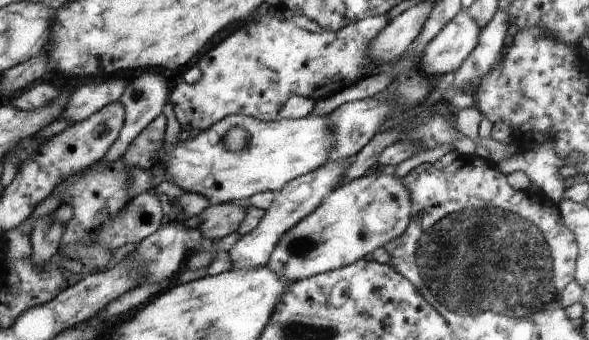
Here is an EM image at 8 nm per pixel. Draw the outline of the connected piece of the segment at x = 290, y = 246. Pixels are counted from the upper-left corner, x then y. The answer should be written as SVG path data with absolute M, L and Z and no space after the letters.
M374 168L363 177L337 186L313 213L285 232L266 266L286 282L296 282L340 270L399 238L414 213L408 189L401 180L381 175L381 170Z

